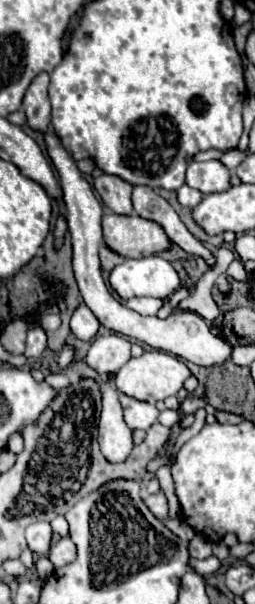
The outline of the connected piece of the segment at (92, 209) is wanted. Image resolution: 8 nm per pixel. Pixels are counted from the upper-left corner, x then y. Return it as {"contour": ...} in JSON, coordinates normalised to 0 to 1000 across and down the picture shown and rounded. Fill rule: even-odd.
{"contour":[[[212,214],[173,217],[173,233],[180,233],[180,247],[188,257],[235,290],[235,306],[243,306],[243,326],[251,326],[251,356],[267,366],[267,382],[282,389],[282,409],[290,409],[290,452],[298,452],[298,465],[314,475],[314,485],[329,492],[337,508],[376,522],[376,528],[431,548],[455,548],[486,558],[533,561],[533,565],[565,565],[573,571],[675,584],[690,591],[714,591],[729,598],[753,598],[769,604],[847,604],[847,601],[878,601],[902,594],[910,575],[902,568],[886,568],[871,558],[839,555],[824,548],[824,541],[808,538],[800,525],[784,525],[776,518],[753,515],[698,515],[675,518],[659,528],[620,528],[620,525],[557,525],[533,515],[510,515],[502,508],[486,508],[478,502],[463,502],[431,482],[416,478],[416,469],[400,462],[400,445],[392,445],[392,425],[384,425],[384,412],[400,406],[408,386],[400,386],[400,356],[408,356],[408,343],[384,333],[384,326],[369,323],[361,306],[322,293],[322,286],[306,283],[306,273],[282,260],[282,253],[267,247],[243,243],[235,227],[220,224]]]}

